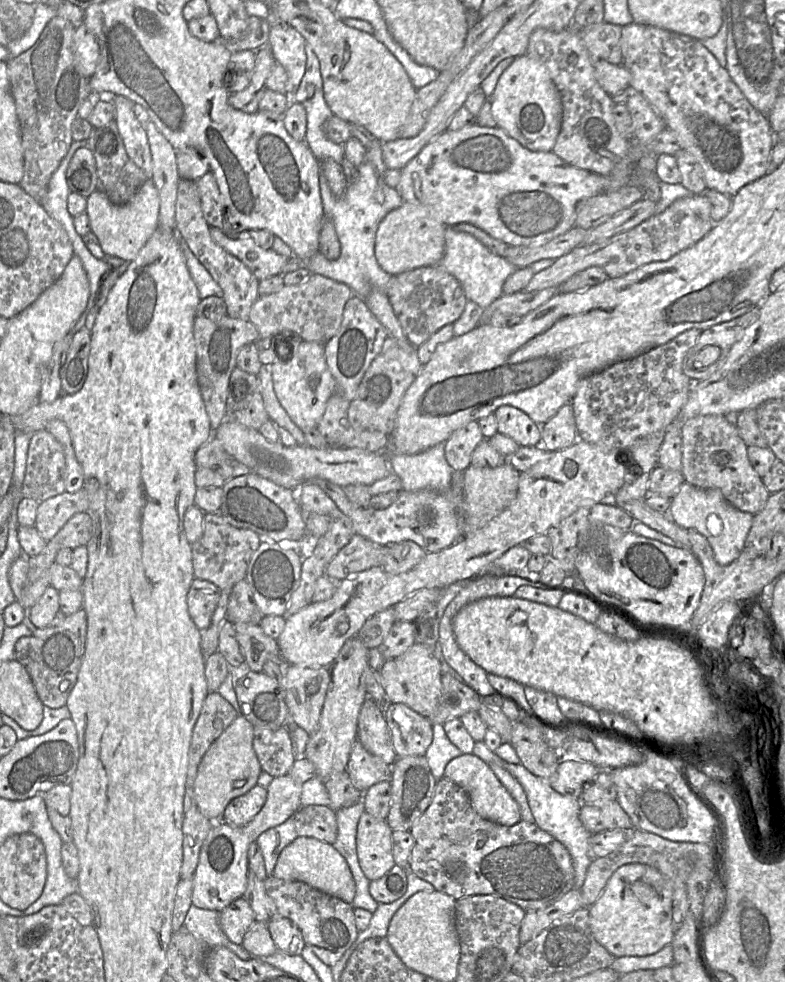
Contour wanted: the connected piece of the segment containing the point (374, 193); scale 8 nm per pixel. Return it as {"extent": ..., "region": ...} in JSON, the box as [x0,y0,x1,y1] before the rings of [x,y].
{"extent":[297,138,404,299],"region":[[[376,138],[372,147],[366,150],[363,162],[357,167],[358,179],[352,184],[347,184],[344,194],[340,197],[333,195],[327,179],[320,170],[319,187],[324,219],[333,222],[341,252],[336,260],[328,260],[319,252],[306,259],[297,258],[311,273],[345,283],[364,299],[373,289],[386,292],[386,286],[392,275],[385,272],[377,262],[375,236],[379,223],[387,213],[400,207],[404,202],[397,190],[385,183],[384,173],[387,166],[382,160],[382,143]]]}

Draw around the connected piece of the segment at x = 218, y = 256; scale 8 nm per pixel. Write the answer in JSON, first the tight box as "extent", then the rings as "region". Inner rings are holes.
{"extent":[176,179,260,320],"region":[[[180,179],[176,199],[176,233],[186,241],[194,255],[211,274],[223,291],[227,315],[231,318],[249,320],[250,310],[260,296],[259,280],[237,257],[219,246],[211,237],[210,226],[206,222],[196,182]]]}

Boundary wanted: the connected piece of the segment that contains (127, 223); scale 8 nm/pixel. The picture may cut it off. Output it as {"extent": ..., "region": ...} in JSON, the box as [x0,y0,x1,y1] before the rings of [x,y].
{"extent":[86,178,159,262],"region":[[[148,178],[125,205],[113,204],[106,194],[98,189],[87,201],[86,212],[91,231],[98,237],[106,256],[118,256],[126,262],[133,261],[159,227],[159,193],[152,178]]]}

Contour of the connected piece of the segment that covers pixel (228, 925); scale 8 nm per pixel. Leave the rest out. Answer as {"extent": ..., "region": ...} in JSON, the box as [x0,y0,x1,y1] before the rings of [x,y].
{"extent":[219,897,254,945],"region":[[[244,897],[234,900],[219,914],[221,930],[237,945],[242,945],[246,931],[254,922],[253,910]]]}

